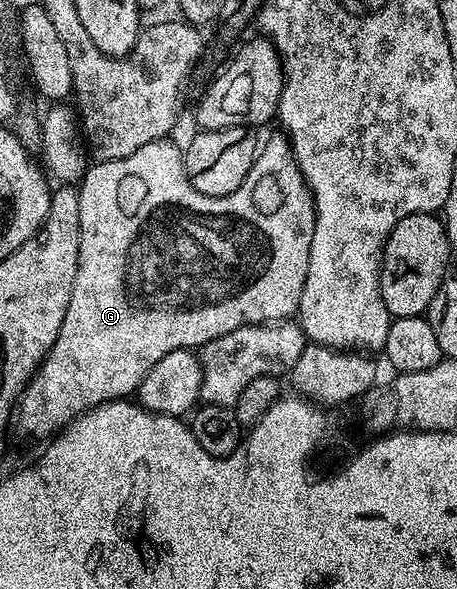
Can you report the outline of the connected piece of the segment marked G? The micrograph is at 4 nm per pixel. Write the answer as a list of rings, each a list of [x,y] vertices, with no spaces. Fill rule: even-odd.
[[[284,133],[277,135],[269,143],[260,147],[253,160],[251,172],[226,198],[202,198],[195,192],[185,175],[185,159],[182,151],[177,150],[173,140],[162,140],[143,144],[139,152],[131,152],[131,156],[123,156],[123,160],[110,162],[93,162],[84,171],[77,192],[79,196],[79,228],[81,229],[81,251],[79,252],[79,268],[75,276],[75,288],[71,292],[71,304],[67,304],[67,316],[63,316],[63,328],[59,328],[59,336],[49,349],[49,354],[43,361],[33,379],[29,383],[19,403],[19,418],[21,426],[33,438],[52,439],[61,433],[74,418],[87,413],[104,402],[116,402],[130,397],[139,388],[143,376],[167,352],[188,350],[206,346],[211,340],[223,336],[227,332],[235,332],[235,328],[244,326],[260,326],[271,322],[289,320],[297,313],[297,305],[303,296],[303,284],[309,271],[311,256],[311,240],[315,232],[315,208],[313,193],[305,183],[305,178],[299,172],[297,161],[293,159],[293,149],[289,147],[289,139]]]

